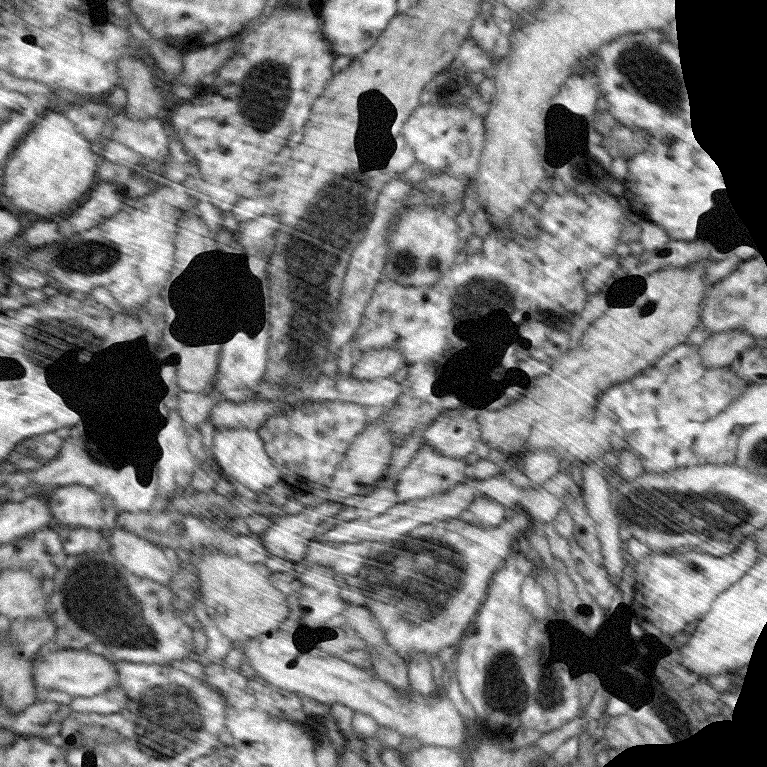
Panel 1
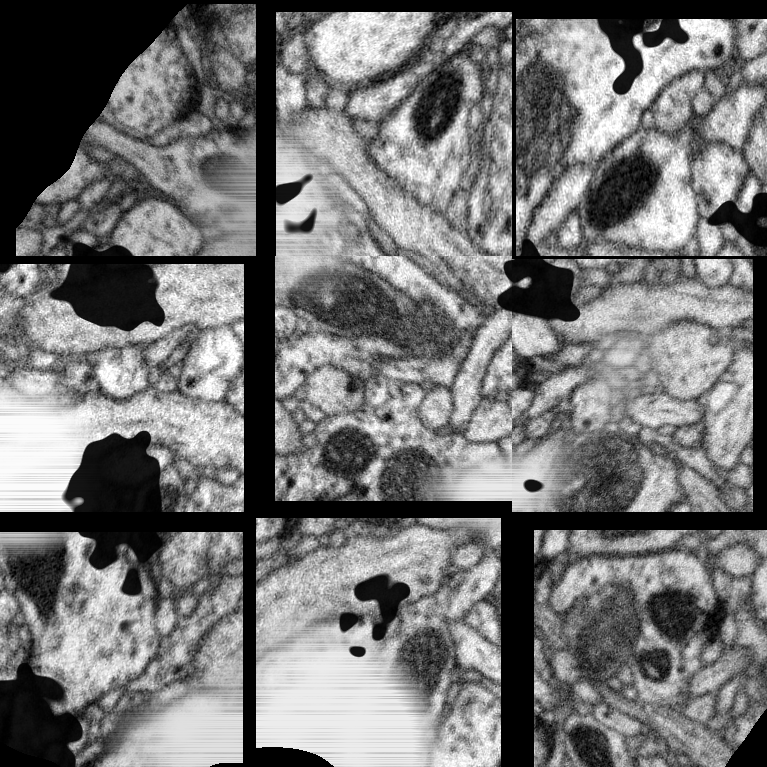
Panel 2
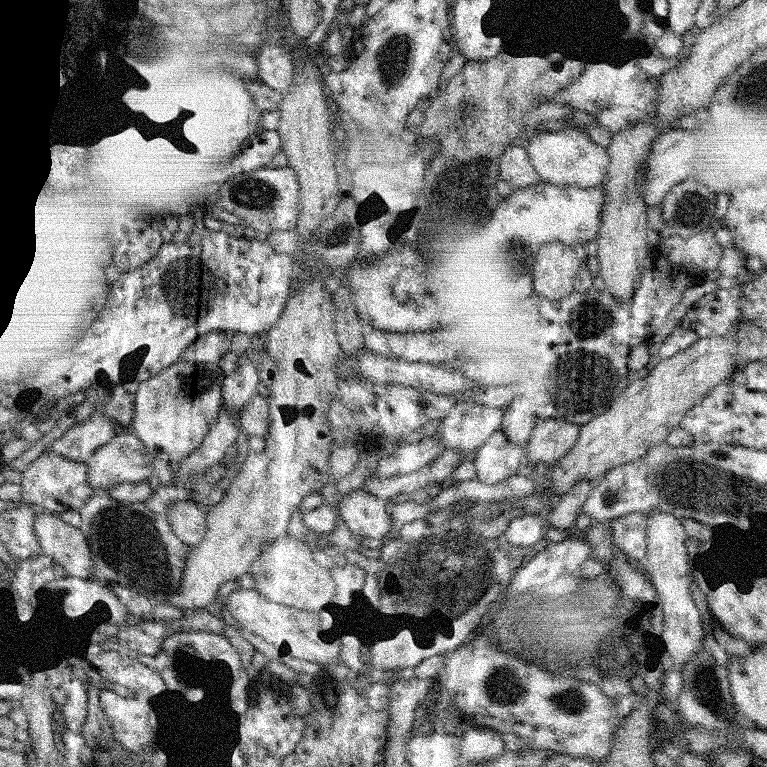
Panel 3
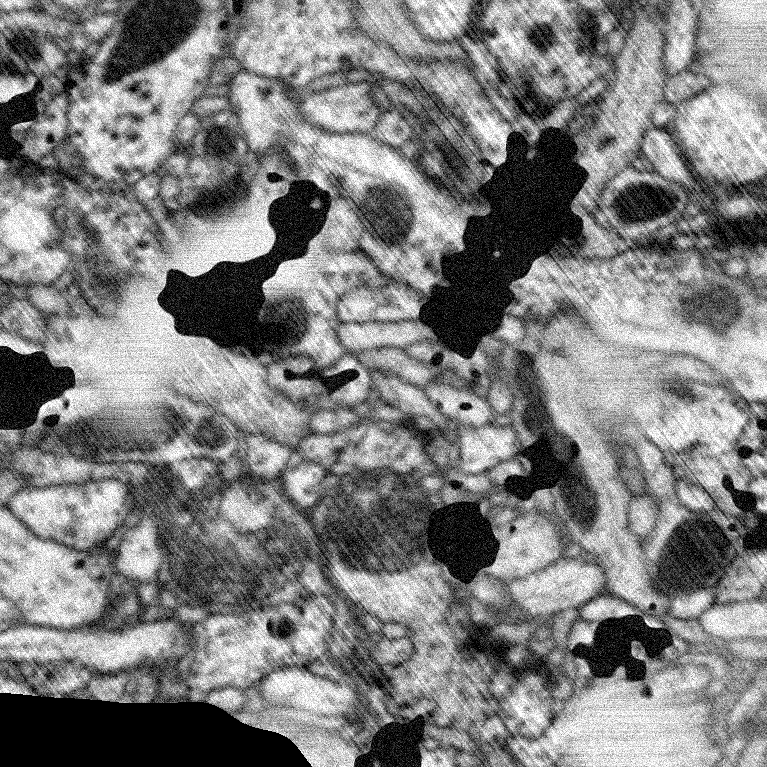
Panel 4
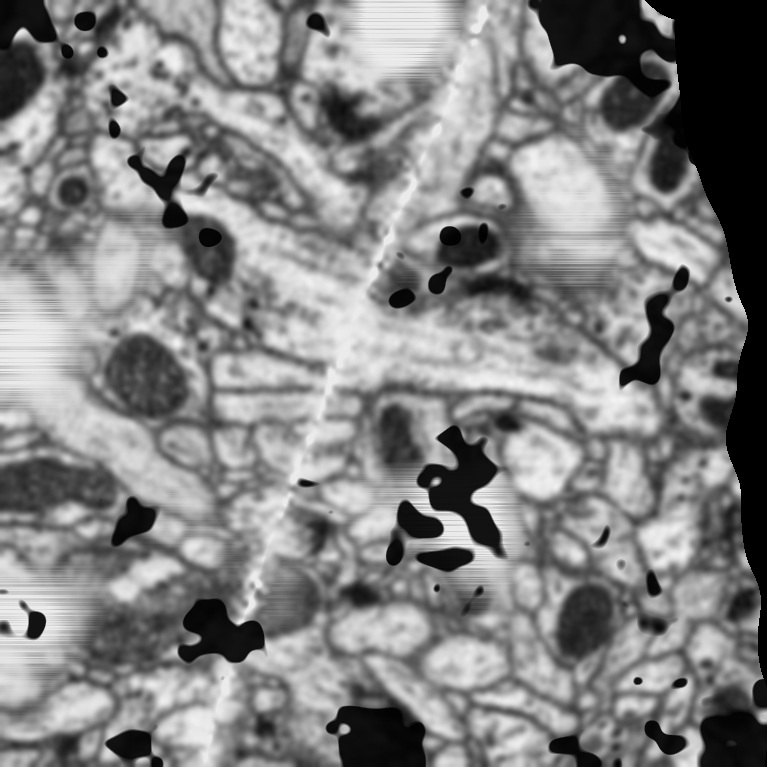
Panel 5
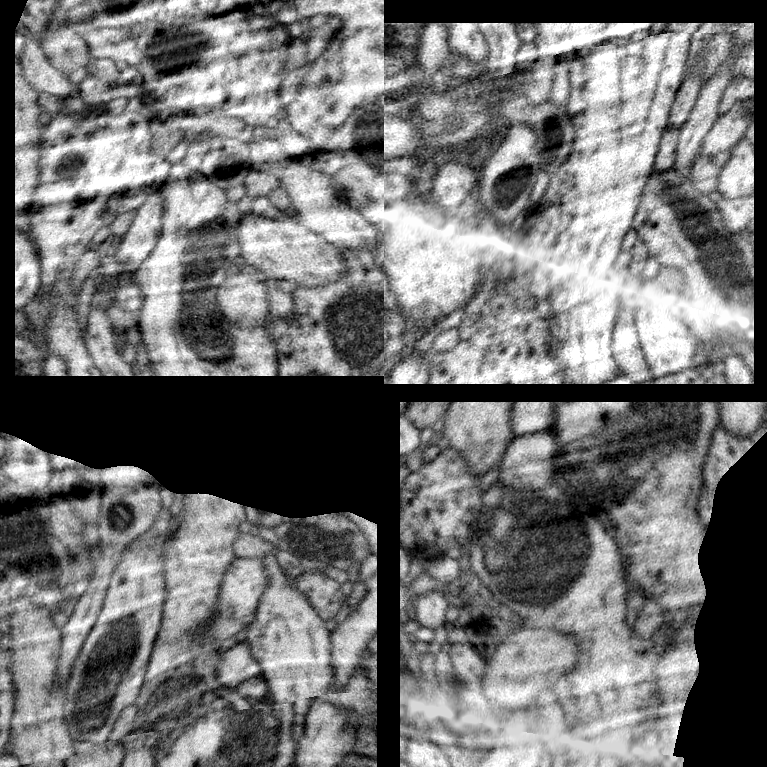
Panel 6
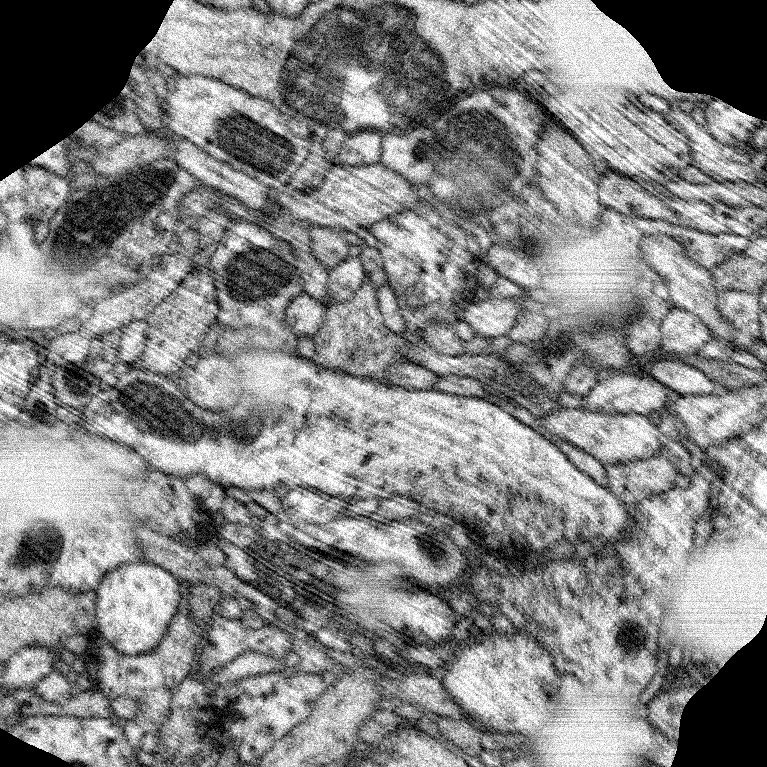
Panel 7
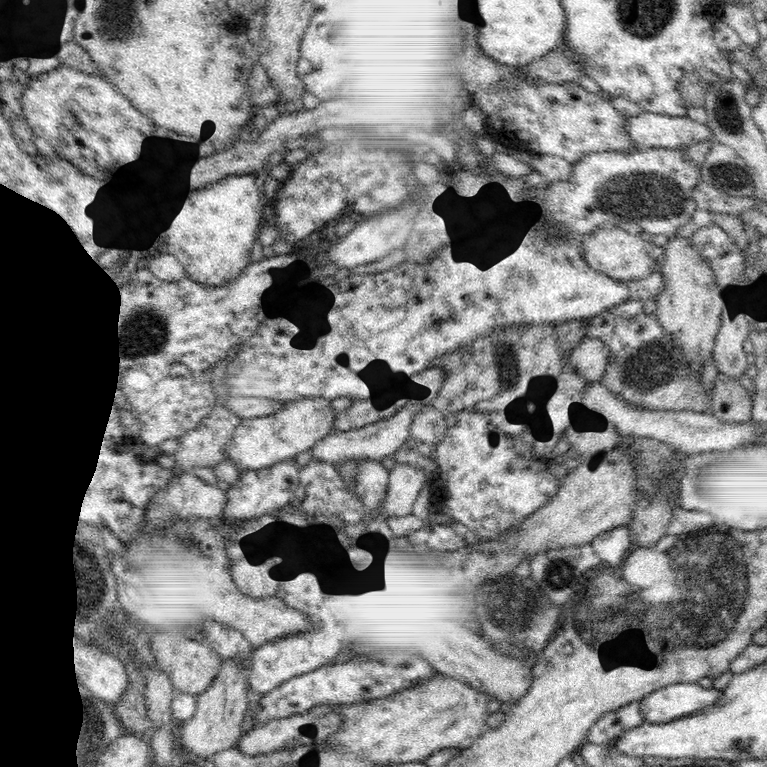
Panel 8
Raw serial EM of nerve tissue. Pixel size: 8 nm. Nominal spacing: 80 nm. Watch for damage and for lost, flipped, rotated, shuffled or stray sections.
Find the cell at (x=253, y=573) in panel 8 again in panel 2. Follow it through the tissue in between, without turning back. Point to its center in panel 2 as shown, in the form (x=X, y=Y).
(x=714, y=264)

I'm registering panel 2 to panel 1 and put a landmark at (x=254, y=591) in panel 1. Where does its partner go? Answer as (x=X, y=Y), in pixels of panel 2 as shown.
(x=674, y=360)

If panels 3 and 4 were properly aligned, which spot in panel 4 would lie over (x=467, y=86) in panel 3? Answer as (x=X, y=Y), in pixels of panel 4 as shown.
(x=453, y=60)

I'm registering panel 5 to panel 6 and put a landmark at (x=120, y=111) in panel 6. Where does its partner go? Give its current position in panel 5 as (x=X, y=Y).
(x=86, y=54)

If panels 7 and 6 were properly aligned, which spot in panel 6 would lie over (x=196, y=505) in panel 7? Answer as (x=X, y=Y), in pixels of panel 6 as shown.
(x=113, y=302)

